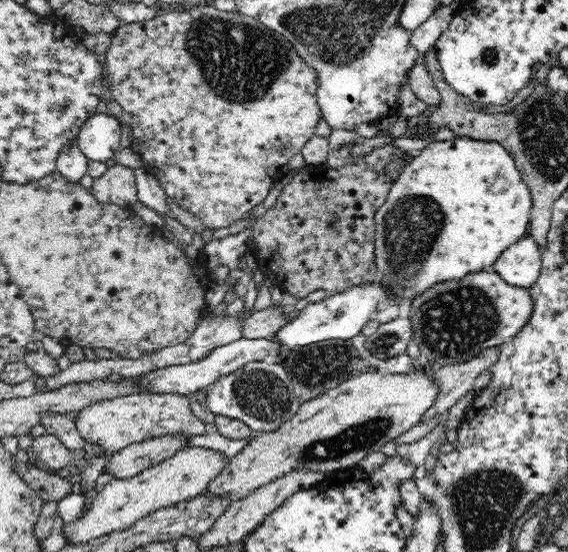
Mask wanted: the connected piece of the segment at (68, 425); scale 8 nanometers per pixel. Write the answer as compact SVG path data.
M46 413L41 416L41 424L46 427L48 434L57 436L67 449L83 452L87 441L77 429L75 419L70 419L63 414Z

